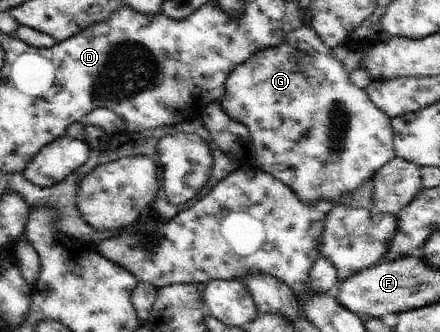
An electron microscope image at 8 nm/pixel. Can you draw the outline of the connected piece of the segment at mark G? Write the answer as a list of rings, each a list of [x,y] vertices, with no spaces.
[[[311,27],[290,31],[279,47],[262,49],[237,66],[225,87],[220,108],[249,130],[256,166],[283,182],[306,206],[320,201],[340,204],[343,196],[354,193],[395,157],[392,119],[371,102],[364,89],[353,85],[345,66]]]

